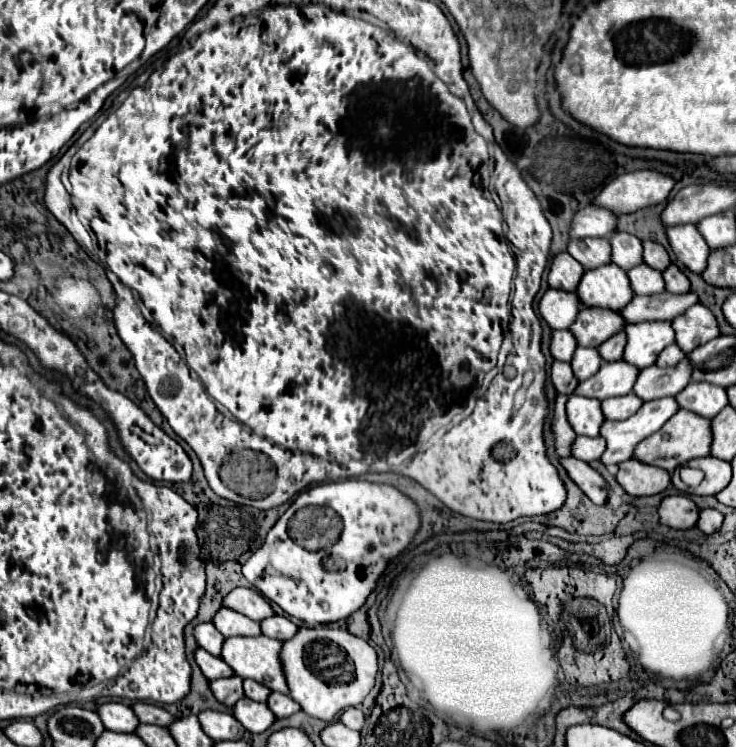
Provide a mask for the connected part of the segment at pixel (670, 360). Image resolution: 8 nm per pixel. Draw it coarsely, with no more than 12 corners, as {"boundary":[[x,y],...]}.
{"boundary":[[677,343],[657,357],[659,367],[673,367],[685,357]]}

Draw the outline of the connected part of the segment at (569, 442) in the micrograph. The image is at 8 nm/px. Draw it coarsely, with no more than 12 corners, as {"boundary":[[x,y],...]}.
{"boundary":[[567,395],[555,401],[553,433],[561,459],[573,457],[575,431],[567,421]]}

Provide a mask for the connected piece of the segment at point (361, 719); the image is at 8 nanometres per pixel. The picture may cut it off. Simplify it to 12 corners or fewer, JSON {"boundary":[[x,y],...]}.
{"boundary":[[353,707],[341,715],[353,731],[361,731],[365,715],[361,709]]}

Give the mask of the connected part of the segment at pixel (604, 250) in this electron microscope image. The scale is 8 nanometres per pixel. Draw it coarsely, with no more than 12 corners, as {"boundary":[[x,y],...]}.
{"boundary":[[605,237],[571,239],[567,249],[585,269],[611,263]]}

